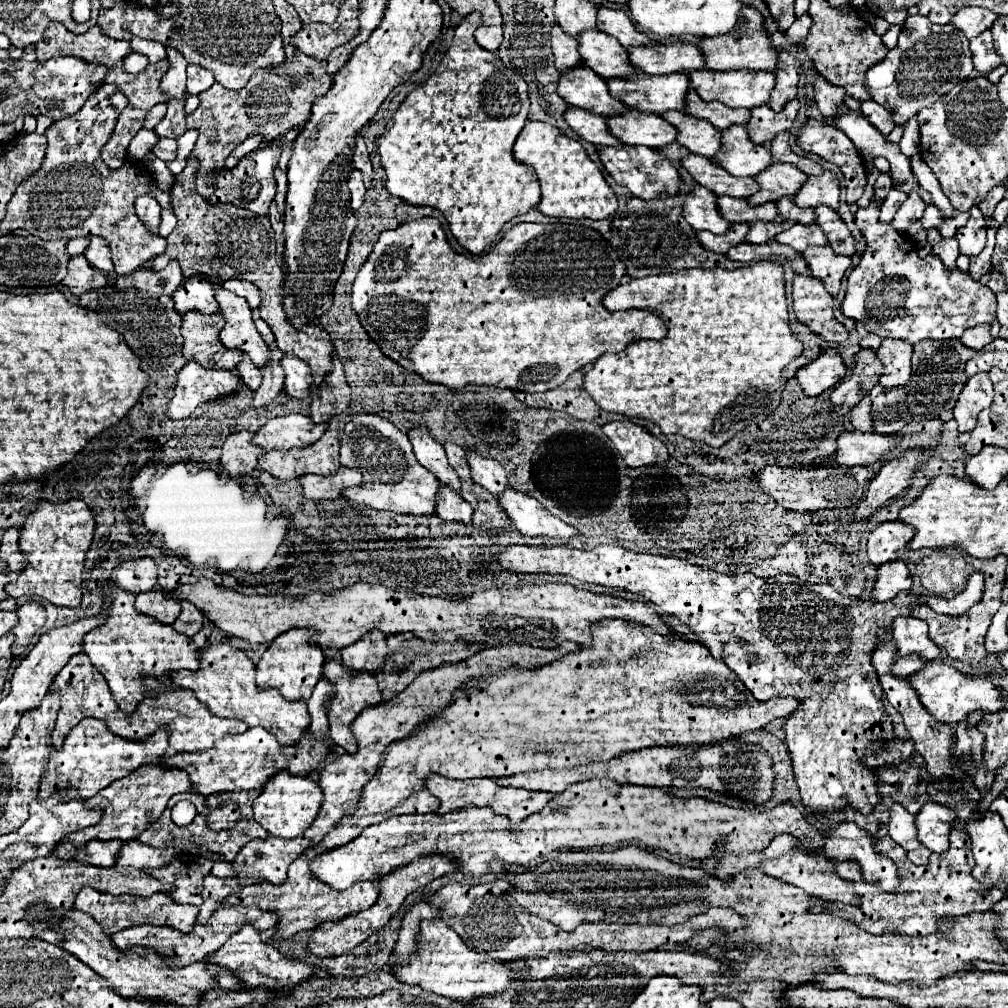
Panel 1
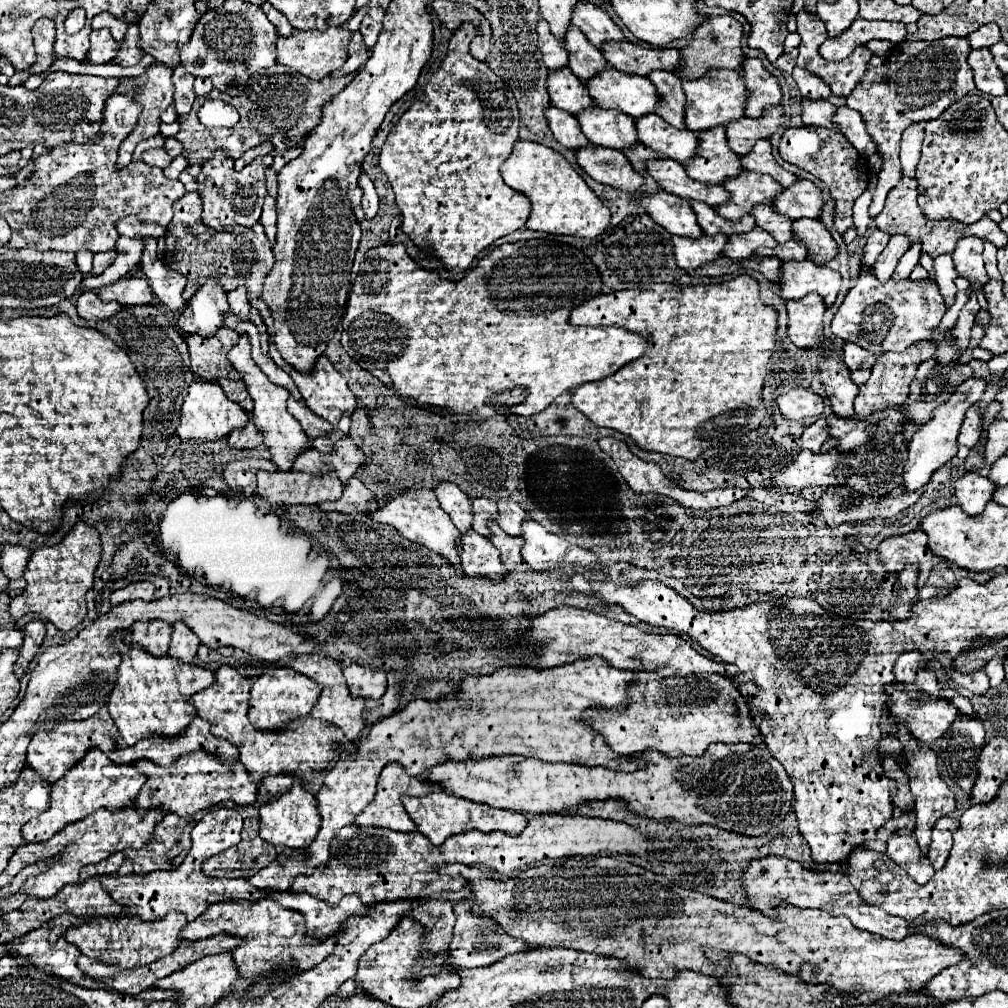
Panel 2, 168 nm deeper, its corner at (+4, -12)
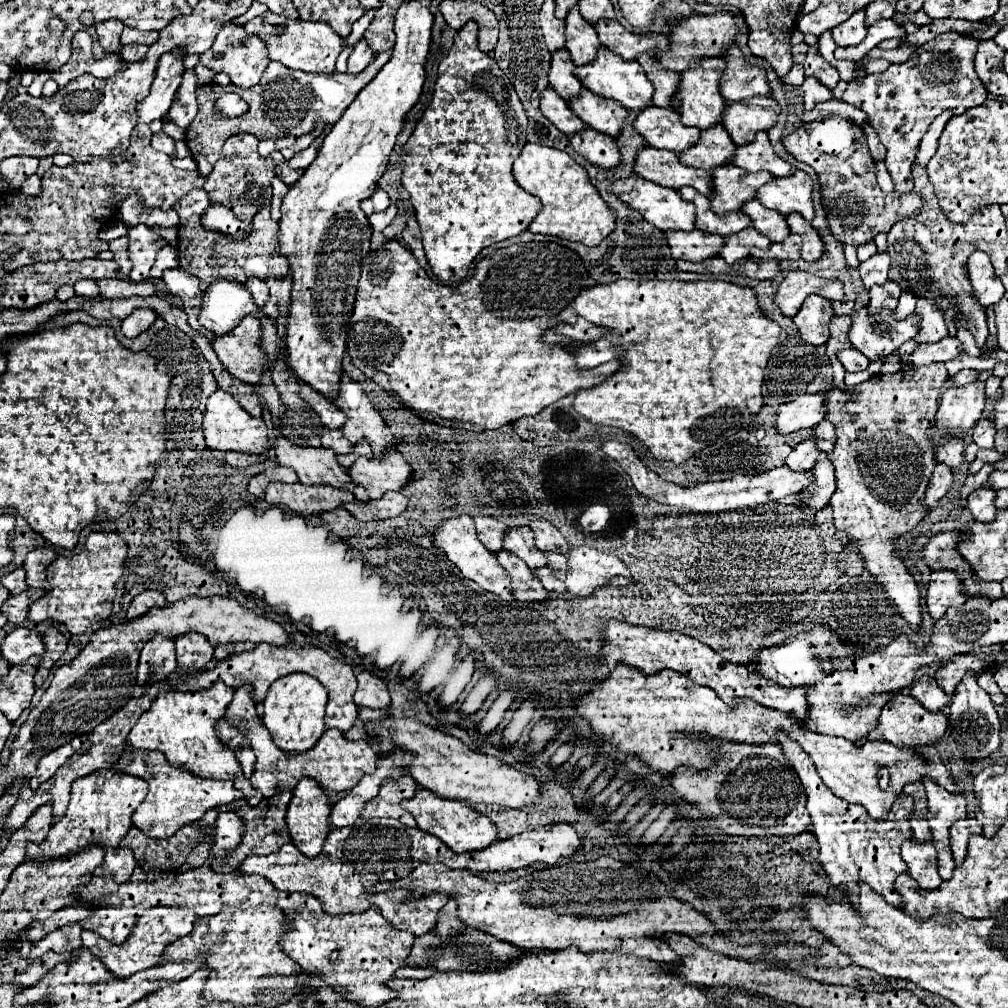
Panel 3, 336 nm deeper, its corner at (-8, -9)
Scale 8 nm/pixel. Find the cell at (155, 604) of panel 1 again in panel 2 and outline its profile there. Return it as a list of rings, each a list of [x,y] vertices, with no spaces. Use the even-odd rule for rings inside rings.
[[[138,621],[138,625],[132,625],[132,643],[140,645],[154,657],[162,657],[168,653],[170,637],[172,627],[164,621]]]

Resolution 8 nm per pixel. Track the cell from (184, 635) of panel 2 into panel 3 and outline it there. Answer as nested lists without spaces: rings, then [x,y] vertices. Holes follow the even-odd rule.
[[[182,634],[176,638],[176,658],[180,668],[202,670],[212,660],[212,644],[202,634]]]

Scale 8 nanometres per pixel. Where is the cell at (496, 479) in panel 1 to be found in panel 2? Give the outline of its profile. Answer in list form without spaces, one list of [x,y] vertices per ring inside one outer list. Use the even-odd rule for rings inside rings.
[[[498,503],[498,525],[512,537],[522,535],[522,523],[528,521],[526,511],[518,503]]]

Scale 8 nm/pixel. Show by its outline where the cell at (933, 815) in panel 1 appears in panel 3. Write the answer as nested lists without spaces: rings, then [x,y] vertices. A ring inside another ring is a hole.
[[[964,818],[960,822],[954,822],[954,826],[950,828],[950,848],[956,866],[960,866],[962,860],[966,858],[966,846],[970,834],[982,834],[982,826],[976,818]]]

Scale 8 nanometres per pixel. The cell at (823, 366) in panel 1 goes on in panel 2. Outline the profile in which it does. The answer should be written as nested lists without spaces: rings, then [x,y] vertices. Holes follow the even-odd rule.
[[[792,389],[792,391],[788,391],[776,399],[780,413],[792,421],[820,415],[824,409],[822,403],[824,403],[822,397],[818,397],[810,389]]]

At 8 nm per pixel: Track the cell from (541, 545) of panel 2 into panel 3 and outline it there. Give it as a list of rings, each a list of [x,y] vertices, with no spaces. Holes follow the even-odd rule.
[[[570,544],[564,556],[568,560],[568,570],[554,570],[554,576],[576,596],[588,596],[594,588],[610,584],[608,580],[614,576],[626,576],[632,580],[630,570],[616,556],[596,548]]]

